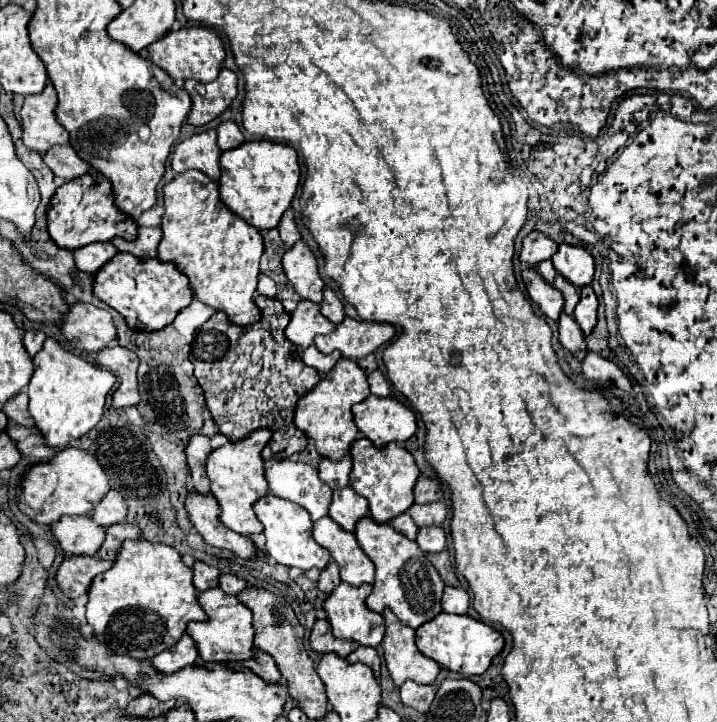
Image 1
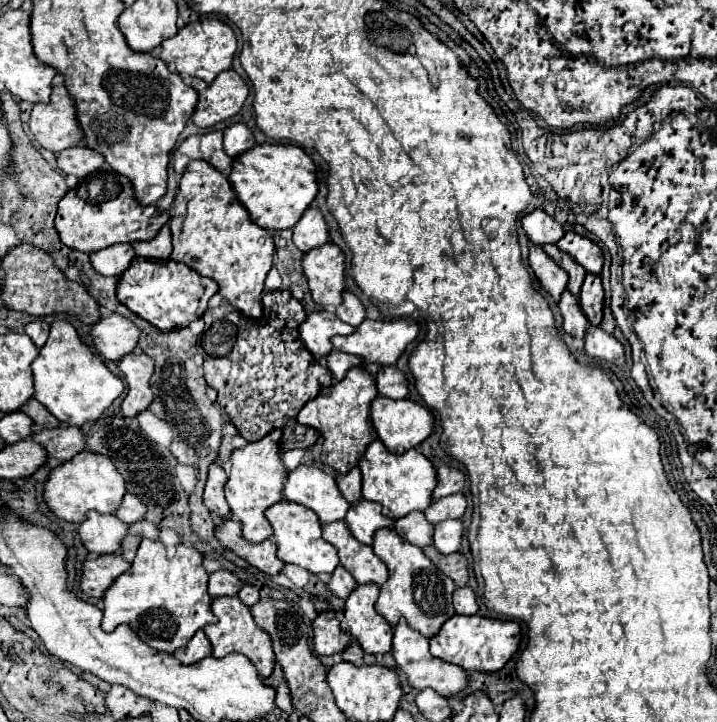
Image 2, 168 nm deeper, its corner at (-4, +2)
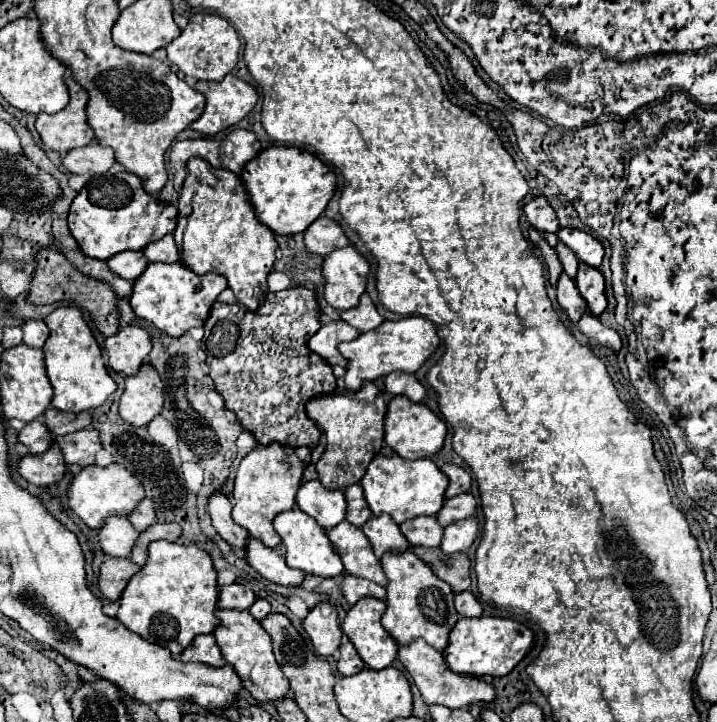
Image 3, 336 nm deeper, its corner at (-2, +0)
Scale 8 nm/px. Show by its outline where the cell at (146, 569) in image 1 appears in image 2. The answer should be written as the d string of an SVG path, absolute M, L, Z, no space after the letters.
M143 539L137 549L137 557L129 571L125 571L103 595L103 629L113 631L119 623L127 623L135 633L141 627L141 641L157 651L173 655L179 647L187 645L195 631L203 629L209 623L215 623L217 617L211 613L211 597L207 593L207 571L201 565L203 555L195 547L185 547L183 543L175 545L175 555L169 557L167 547L161 541Z

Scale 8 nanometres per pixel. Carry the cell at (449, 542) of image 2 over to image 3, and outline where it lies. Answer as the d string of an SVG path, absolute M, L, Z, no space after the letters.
M467 517L463 521L451 523L443 535L443 543L441 543L443 553L449 555L457 551L467 551L477 539L477 533L479 533L479 521L475 517Z

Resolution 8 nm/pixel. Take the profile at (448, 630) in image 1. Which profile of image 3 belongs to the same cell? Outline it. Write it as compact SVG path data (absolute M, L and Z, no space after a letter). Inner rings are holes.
M471 591L455 595L455 609L463 617L457 621L449 635L449 647L445 649L445 661L451 671L467 673L475 677L503 677L513 671L513 667L531 651L533 631L515 621L503 617L481 617L483 609ZM475 617L475 619L465 619Z

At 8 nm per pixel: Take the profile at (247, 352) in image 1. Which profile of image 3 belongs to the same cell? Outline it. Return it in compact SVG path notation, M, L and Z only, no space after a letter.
M291 287L279 293L269 293L265 303L257 311L247 311L239 303L215 303L211 315L205 323L203 351L207 353L207 365L211 367L211 379L215 381L215 389L225 397L225 405L233 411L239 423L249 429L261 445L283 443L287 447L315 447L321 437L321 429L307 417L305 403L311 397L333 393L337 387L337 379L333 375L331 365L309 351L307 341L321 327L319 323L319 303L315 291L307 287Z

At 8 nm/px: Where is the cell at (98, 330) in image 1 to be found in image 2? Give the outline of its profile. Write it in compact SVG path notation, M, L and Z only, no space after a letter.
M111 313L109 317L101 317L91 327L91 339L95 351L109 361L119 361L125 353L131 353L137 345L141 329L135 327L123 315Z

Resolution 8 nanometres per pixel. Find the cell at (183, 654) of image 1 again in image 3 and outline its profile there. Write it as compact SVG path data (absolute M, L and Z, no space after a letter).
M199 635L195 637L195 641L183 651L181 661L199 661L211 667L223 667L227 665L227 661L221 655L221 649L215 641L213 635Z

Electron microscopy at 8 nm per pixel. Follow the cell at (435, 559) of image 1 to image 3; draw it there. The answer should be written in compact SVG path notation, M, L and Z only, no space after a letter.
M411 547L411 551L423 559L439 579L451 585L453 593L465 591L471 585L471 561L465 553L447 555L439 547L425 549L425 547Z

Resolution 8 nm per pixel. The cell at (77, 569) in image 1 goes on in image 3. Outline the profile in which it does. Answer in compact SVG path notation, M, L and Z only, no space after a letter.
M107 559L101 565L101 577L99 577L101 593L111 601L119 601L123 587L137 571L139 571L139 565L135 565L131 559Z

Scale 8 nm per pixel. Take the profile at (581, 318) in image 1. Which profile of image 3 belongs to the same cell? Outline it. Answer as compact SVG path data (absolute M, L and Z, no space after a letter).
M585 263L579 265L575 283L583 295L583 299L589 305L589 311L593 315L601 315L603 309L607 307L607 297L605 297L605 279L603 273L595 267L587 267Z

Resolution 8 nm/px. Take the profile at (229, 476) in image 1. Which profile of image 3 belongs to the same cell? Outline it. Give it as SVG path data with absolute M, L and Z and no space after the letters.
M279 443L265 445L257 451L251 451L239 465L233 489L233 521L249 531L251 537L261 541L267 547L277 547L281 543L277 531L273 529L275 515L295 507L295 495L303 481L305 463L295 455L291 447Z

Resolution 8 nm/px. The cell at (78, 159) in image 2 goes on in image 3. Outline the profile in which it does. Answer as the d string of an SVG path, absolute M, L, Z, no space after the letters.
M99 143L85 145L81 149L71 149L63 157L63 165L67 167L69 173L75 175L105 175L115 163L115 153L111 147L103 147Z

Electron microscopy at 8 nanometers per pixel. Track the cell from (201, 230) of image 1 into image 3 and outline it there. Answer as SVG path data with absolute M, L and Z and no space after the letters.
M191 157L187 161L187 177L179 198L179 216L186 217L191 213L181 249L183 265L197 275L205 275L209 271L225 275L237 301L249 311L255 311L259 299L267 291L267 275L275 261L277 241L273 231L257 221L241 177L223 167L215 169L201 157Z

